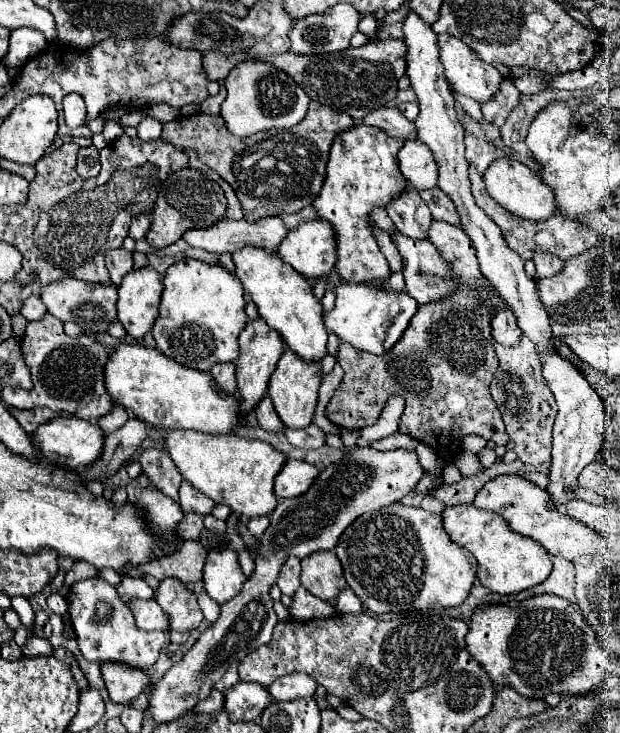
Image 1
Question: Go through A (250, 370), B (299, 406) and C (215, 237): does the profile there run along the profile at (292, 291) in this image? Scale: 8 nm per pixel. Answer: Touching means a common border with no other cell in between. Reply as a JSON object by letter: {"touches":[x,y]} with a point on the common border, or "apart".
{"A":{"touches":[273,329]},"B":{"touches":[301,357]},"C":{"touches":[254,245]}}

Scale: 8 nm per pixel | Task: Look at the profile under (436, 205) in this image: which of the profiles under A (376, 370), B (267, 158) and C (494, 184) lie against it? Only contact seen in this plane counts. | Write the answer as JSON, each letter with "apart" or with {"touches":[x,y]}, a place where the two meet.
{"A":{"touches":[445,221]},"B":"apart","C":"apart"}

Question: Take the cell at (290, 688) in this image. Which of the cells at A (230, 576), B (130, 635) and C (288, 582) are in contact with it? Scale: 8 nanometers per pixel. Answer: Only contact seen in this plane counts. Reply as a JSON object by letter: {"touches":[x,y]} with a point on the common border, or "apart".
{"A":"apart","B":"apart","C":"apart"}

